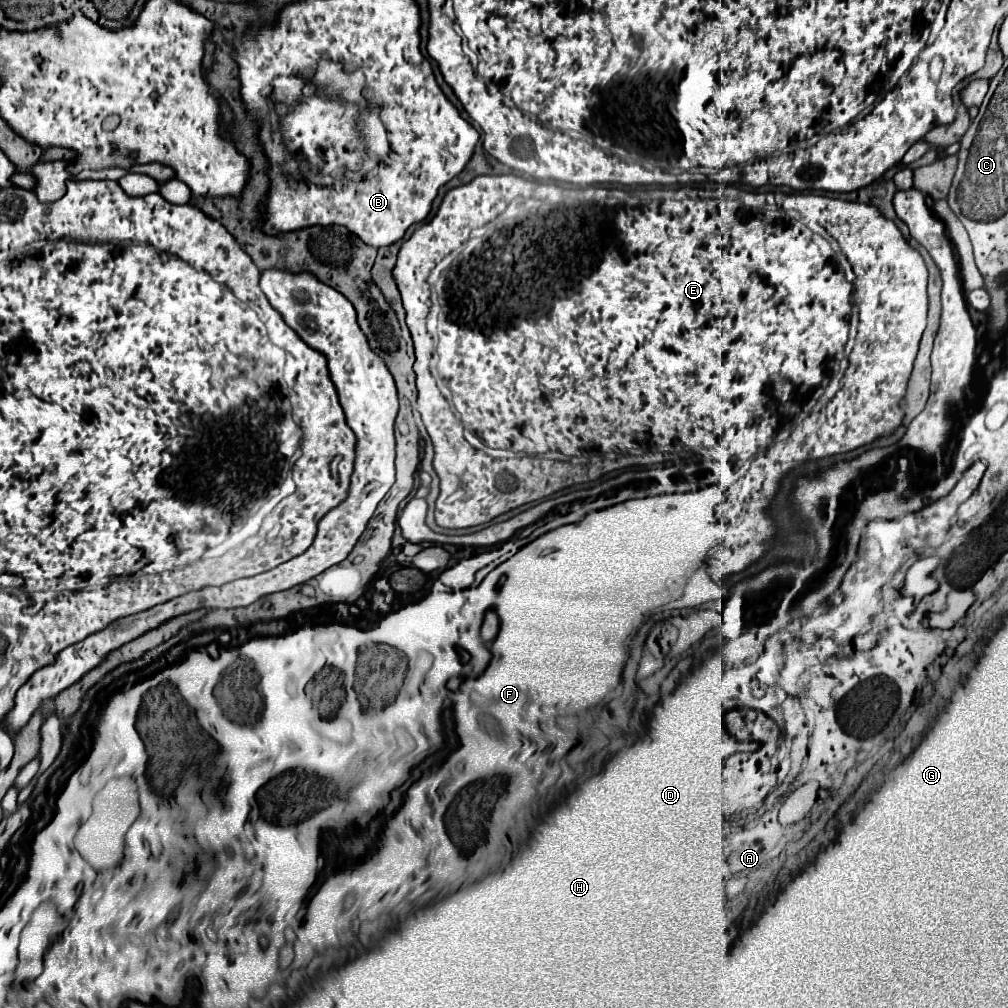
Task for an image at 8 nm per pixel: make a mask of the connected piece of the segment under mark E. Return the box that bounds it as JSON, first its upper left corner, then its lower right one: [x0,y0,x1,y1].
[393,174,929,558]

